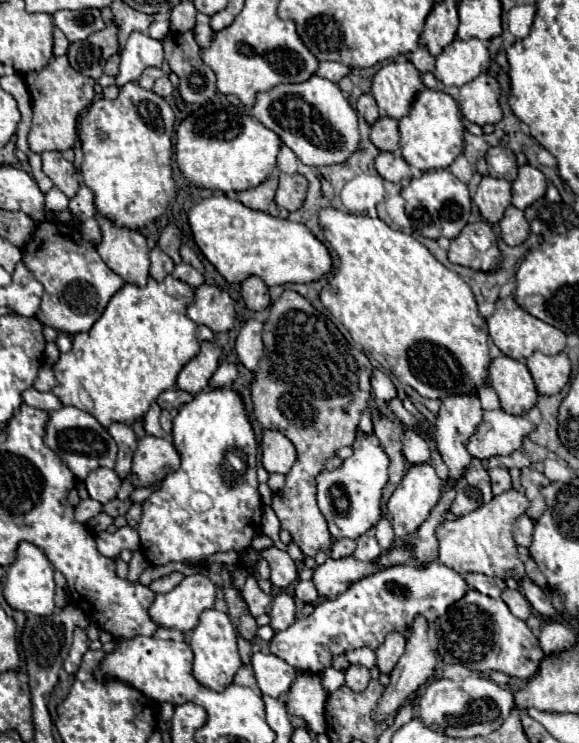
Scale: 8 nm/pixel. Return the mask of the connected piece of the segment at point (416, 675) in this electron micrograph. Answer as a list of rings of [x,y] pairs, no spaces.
[[[418,616],[418,618],[414,620],[412,628],[410,628],[406,652],[404,652],[404,656],[400,658],[400,664],[396,664],[394,672],[390,674],[390,684],[388,684],[388,688],[384,690],[384,694],[382,694],[382,698],[380,698],[378,706],[376,706],[376,710],[372,712],[372,718],[374,718],[374,720],[382,722],[382,720],[388,718],[388,714],[394,714],[394,712],[404,704],[404,700],[406,700],[410,694],[418,692],[422,686],[426,686],[426,682],[428,682],[430,676],[434,674],[436,656],[434,656],[432,648],[430,648],[430,642],[428,642],[428,634],[426,634],[426,632],[428,632],[426,620],[424,620],[422,616]]]

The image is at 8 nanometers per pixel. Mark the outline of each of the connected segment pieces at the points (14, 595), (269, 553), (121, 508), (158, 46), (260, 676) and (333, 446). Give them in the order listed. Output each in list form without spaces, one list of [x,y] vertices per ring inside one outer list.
[[[20,542],[14,562],[8,568],[2,594],[6,602],[20,612],[28,612],[36,616],[50,616],[54,612],[54,566],[36,544]]]
[[[268,548],[262,552],[262,556],[268,560],[270,564],[270,582],[278,588],[286,588],[290,586],[292,582],[296,582],[298,578],[298,570],[296,570],[296,564],[294,560],[288,556],[288,552],[282,552],[278,548]]]
[[[114,498],[114,500],[110,500],[108,504],[104,504],[104,506],[102,506],[102,512],[106,512],[106,514],[110,514],[110,516],[114,516],[114,518],[116,518],[116,516],[124,516],[128,508],[130,508],[130,500],[122,502],[122,500]]]
[[[142,32],[130,34],[120,56],[122,56],[120,74],[116,76],[118,88],[122,88],[126,82],[140,80],[140,76],[146,68],[150,68],[150,66],[160,68],[162,62],[164,62],[162,42],[152,40],[148,34],[142,34]]]
[[[254,652],[250,664],[254,670],[256,684],[264,696],[282,698],[288,692],[292,680],[296,678],[296,670],[274,654]]]
[[[286,290],[270,306],[270,316],[264,322],[262,340],[264,340],[264,356],[258,368],[254,370],[254,382],[250,384],[250,400],[254,416],[262,428],[280,430],[298,450],[298,460],[286,474],[286,486],[280,492],[272,494],[270,506],[276,512],[282,530],[288,530],[294,542],[300,546],[300,550],[306,556],[314,558],[320,550],[330,552],[332,546],[332,536],[328,532],[326,520],[316,504],[316,476],[324,470],[326,460],[336,456],[336,452],[342,446],[354,444],[360,416],[368,408],[370,400],[372,364],[362,350],[348,344],[348,340],[342,336],[342,332],[334,326],[332,320],[320,314],[304,296],[300,296],[294,290]]]

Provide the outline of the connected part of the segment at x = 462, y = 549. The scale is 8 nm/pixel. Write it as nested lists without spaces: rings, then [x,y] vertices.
[[[508,490],[500,496],[494,496],[488,504],[472,510],[466,516],[460,516],[452,522],[442,522],[436,528],[436,538],[440,542],[440,562],[458,574],[466,572],[482,572],[486,576],[496,576],[496,578],[514,578],[522,580],[524,574],[524,564],[518,556],[516,542],[512,538],[512,524],[518,516],[526,512],[530,502],[526,496],[518,490]]]

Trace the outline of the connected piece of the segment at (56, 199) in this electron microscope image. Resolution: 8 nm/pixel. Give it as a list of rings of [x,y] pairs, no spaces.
[[[52,188],[48,194],[46,194],[46,206],[48,206],[48,210],[52,210],[52,212],[58,212],[58,210],[64,210],[66,206],[68,206],[68,196],[60,190],[60,188]]]

